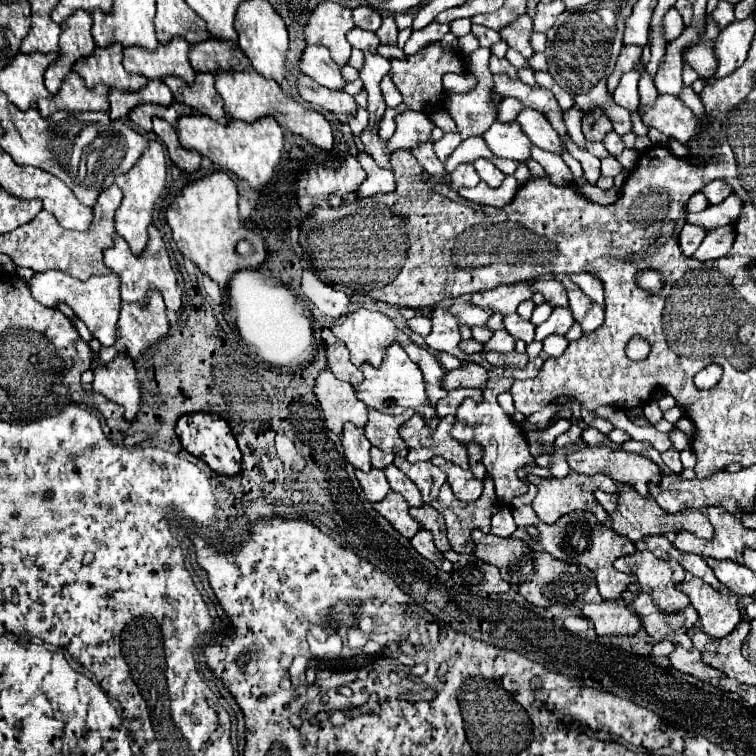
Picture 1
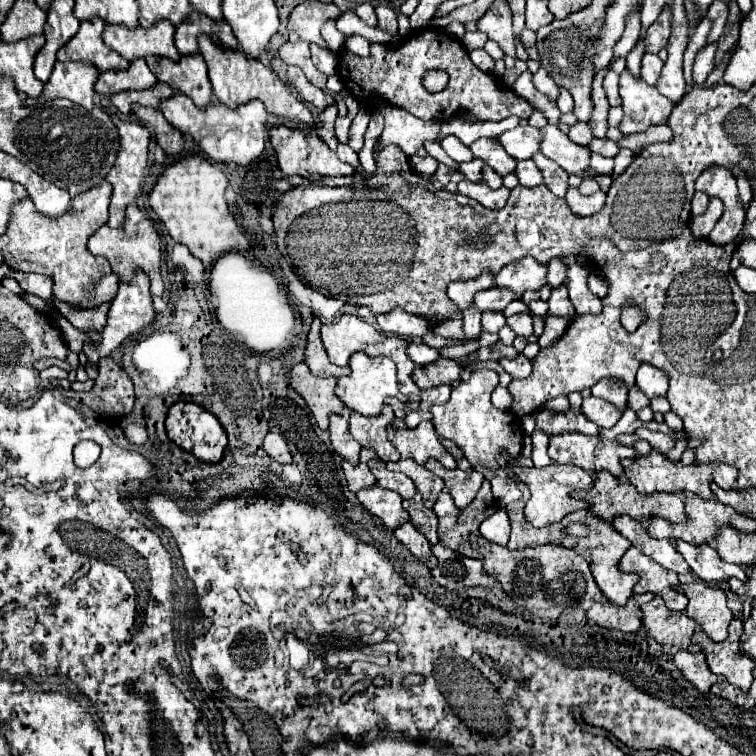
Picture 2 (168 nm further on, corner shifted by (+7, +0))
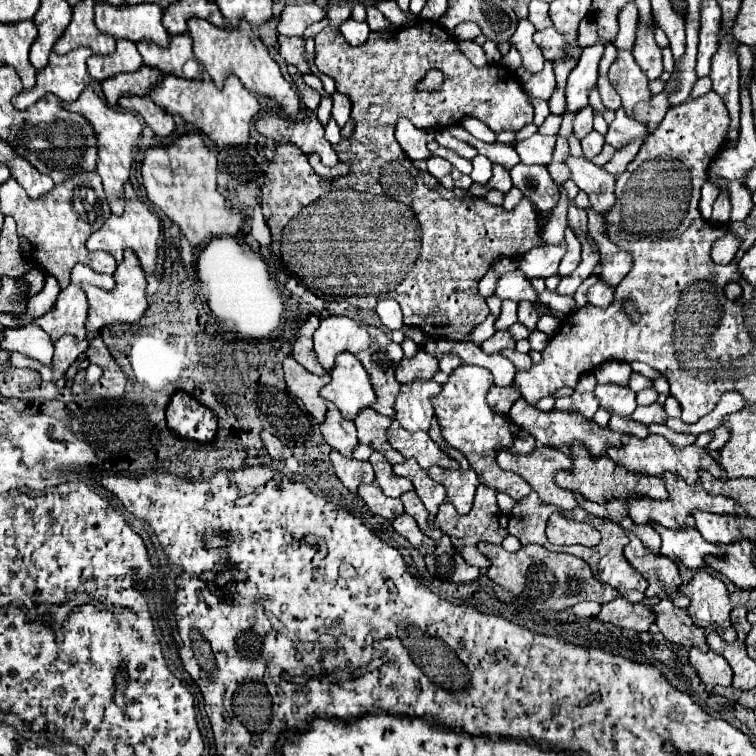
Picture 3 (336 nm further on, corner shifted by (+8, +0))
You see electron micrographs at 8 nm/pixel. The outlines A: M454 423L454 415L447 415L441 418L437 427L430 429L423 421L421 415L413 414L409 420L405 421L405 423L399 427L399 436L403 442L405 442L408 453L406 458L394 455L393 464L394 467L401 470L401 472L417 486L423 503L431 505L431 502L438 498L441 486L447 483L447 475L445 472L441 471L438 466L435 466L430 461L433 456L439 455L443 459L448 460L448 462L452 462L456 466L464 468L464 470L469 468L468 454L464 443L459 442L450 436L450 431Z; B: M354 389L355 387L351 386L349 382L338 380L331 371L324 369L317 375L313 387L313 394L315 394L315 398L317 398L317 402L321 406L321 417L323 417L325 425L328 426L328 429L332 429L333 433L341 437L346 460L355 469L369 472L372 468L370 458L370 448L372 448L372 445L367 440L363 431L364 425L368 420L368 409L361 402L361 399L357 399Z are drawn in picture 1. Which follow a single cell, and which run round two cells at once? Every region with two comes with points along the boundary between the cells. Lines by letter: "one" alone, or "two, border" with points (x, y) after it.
A: two, border (405, 459), (412, 463), (423, 460), (429, 461)
B: two, border (362, 428), (354, 423), (346, 422), (343, 425), (341, 437)

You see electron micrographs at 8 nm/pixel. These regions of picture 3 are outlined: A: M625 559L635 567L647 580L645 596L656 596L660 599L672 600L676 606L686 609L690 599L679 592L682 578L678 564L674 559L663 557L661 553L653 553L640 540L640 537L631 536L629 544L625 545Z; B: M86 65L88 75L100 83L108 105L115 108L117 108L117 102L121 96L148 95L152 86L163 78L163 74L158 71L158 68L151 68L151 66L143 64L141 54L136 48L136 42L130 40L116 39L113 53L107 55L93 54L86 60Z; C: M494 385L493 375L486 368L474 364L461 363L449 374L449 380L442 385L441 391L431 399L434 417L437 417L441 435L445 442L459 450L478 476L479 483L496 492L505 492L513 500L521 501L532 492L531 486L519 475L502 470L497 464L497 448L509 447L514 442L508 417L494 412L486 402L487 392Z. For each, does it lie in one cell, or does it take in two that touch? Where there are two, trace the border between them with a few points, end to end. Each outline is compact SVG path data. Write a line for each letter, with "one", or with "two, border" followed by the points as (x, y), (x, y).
A: one
B: two, border (142, 63), (134, 71), (122, 71), (115, 75), (110, 75), (99, 82)
C: one

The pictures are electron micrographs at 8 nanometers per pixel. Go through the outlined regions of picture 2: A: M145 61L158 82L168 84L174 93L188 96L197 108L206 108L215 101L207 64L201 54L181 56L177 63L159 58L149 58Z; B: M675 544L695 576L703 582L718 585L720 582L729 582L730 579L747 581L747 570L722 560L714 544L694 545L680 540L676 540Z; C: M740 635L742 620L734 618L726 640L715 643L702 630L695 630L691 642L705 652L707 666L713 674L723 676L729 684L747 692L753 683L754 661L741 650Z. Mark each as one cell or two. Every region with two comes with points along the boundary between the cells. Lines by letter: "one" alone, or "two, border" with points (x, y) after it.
A: one
B: one
C: one

